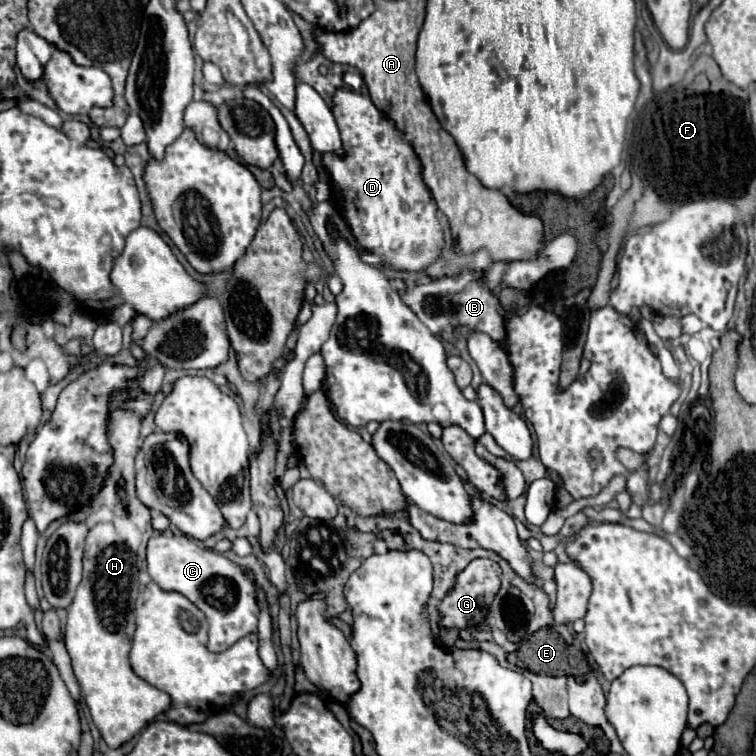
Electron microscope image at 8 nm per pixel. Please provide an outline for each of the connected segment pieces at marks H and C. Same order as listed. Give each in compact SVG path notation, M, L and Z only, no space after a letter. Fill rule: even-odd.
M111 522L95 524L85 538L85 556L83 556L83 580L77 588L75 600L69 608L67 624L65 624L65 646L71 656L75 678L81 686L83 698L91 710L91 718L97 724L103 740L109 748L119 748L123 742L131 740L145 724L153 722L159 714L163 714L171 706L171 698L141 680L131 664L129 650L131 638L135 632L135 598L139 592L139 558L133 554L121 536L115 532Z
M157 534L149 540L147 562L149 576L153 578L153 582L157 582L163 590L181 592L207 616L209 622L207 648L211 652L223 652L243 636L257 632L259 606L255 600L255 588L247 578L245 570L233 564L223 554L215 554L213 550L201 548L183 534L181 536Z

